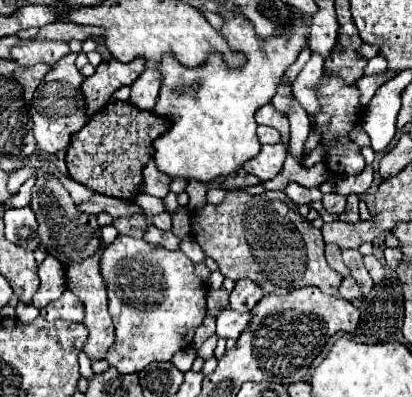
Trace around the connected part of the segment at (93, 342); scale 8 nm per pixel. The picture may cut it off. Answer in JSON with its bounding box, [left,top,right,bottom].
[66,242,114,360]

